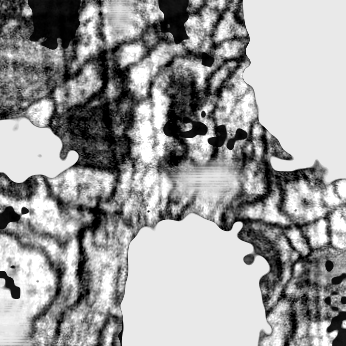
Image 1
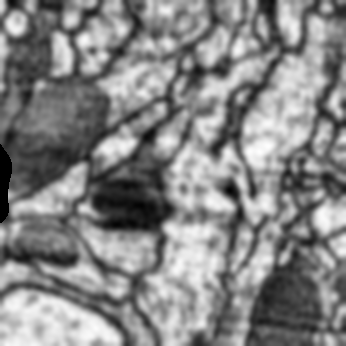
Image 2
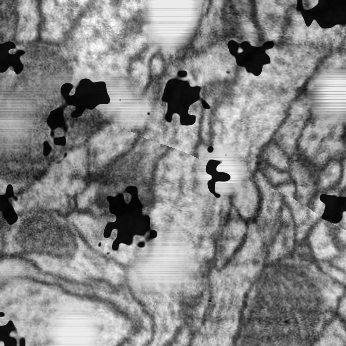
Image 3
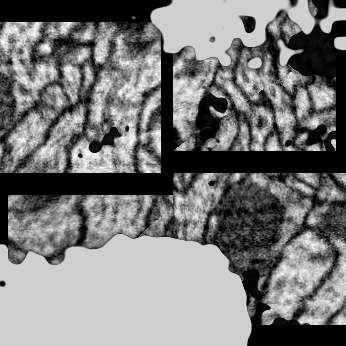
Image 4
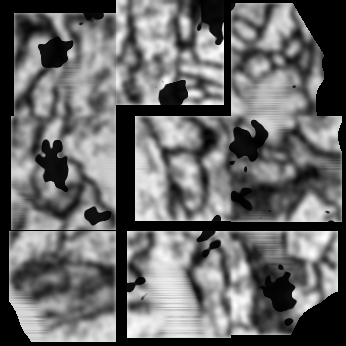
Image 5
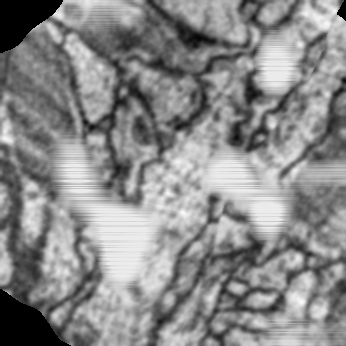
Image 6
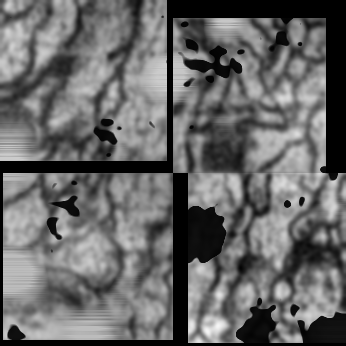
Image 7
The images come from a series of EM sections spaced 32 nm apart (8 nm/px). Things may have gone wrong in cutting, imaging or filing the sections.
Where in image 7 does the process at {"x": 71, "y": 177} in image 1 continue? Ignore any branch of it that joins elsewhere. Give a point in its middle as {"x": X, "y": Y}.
{"x": 95, "y": 259}

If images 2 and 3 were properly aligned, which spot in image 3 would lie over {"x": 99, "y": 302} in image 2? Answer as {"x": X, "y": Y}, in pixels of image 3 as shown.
{"x": 96, "y": 292}

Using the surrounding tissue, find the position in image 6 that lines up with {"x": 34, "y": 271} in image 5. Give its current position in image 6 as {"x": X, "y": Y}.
{"x": 100, "y": 42}

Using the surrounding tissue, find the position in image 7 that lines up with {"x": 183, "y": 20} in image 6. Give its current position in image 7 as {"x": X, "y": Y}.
{"x": 48, "y": 321}

